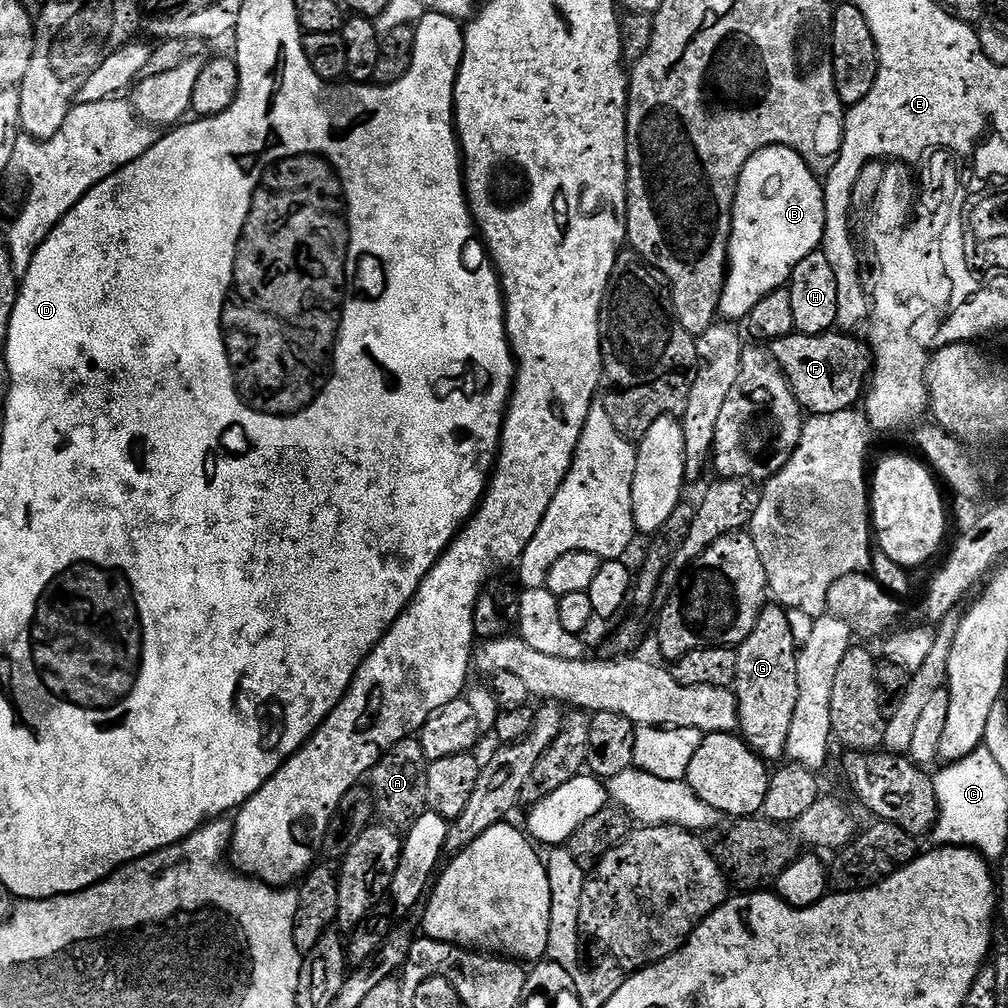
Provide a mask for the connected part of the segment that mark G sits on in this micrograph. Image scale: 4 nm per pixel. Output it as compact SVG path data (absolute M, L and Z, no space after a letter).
M765 606L754 630L738 646L738 674L734 691L738 714L744 721L739 725L738 732L748 745L755 745L755 740L760 736L759 720L764 723L764 736L772 740L768 748L759 749L758 752L765 762L780 762L786 756L786 742L790 738L788 727L790 722L794 722L794 706L798 706L797 655L798 645L790 632L787 611L779 606Z

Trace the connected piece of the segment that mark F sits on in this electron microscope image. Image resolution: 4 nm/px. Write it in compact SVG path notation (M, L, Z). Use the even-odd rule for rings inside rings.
M833 330L817 336L783 336L774 342L780 372L788 379L794 398L805 413L838 414L855 409L861 403L874 362L869 345L859 344L852 336L855 335Z

